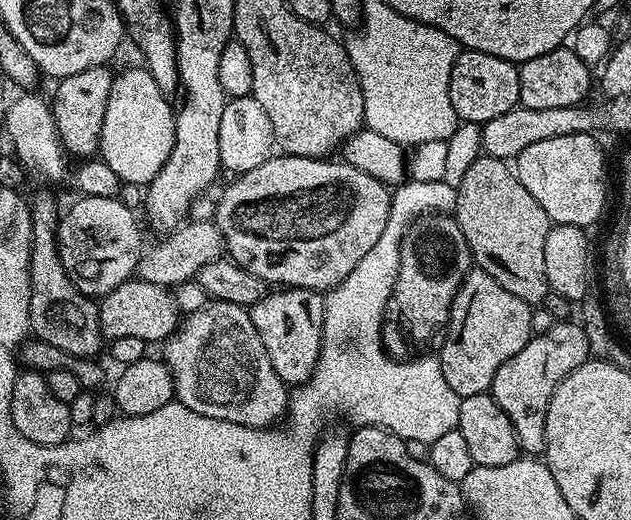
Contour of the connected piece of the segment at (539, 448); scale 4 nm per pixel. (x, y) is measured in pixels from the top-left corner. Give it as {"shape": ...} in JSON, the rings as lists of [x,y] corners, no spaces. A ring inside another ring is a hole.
{"shape":[[[557,322],[543,336],[532,335],[531,340],[501,370],[491,383],[489,395],[505,410],[509,422],[513,422],[513,430],[517,434],[520,453],[531,458],[539,458],[547,451],[545,438],[545,418],[549,410],[549,402],[557,390],[557,386],[566,376],[573,374],[577,366],[581,366],[591,356],[589,341],[585,330],[579,322]]]}

